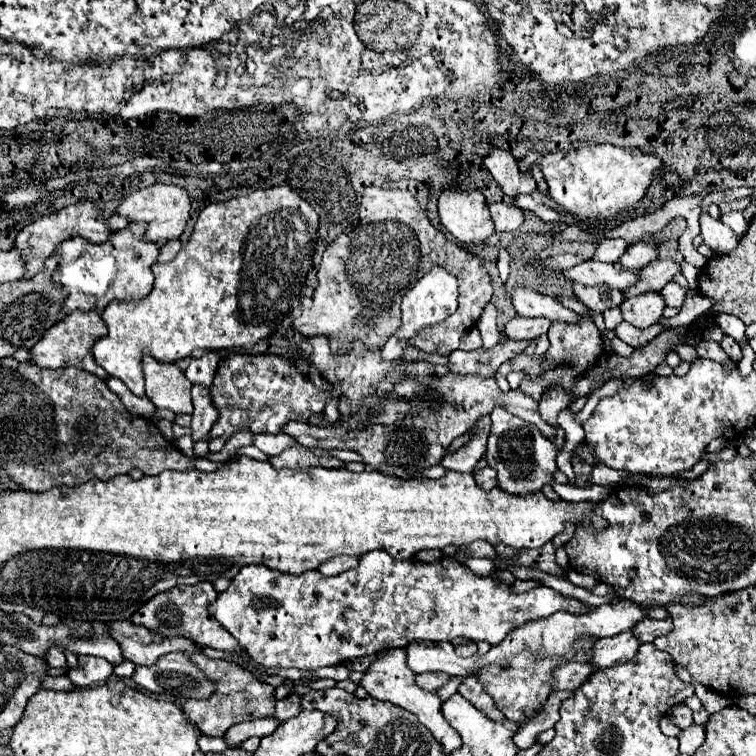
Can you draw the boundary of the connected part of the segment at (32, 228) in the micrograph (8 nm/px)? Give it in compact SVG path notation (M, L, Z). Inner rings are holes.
M92 201L74 203L74 205L64 207L62 211L54 213L50 217L44 217L44 219L38 219L38 221L26 225L18 233L14 247L20 249L20 255L26 263L26 273L24 273L22 279L32 279L44 267L44 261L54 253L56 245L60 245L62 241L72 239L72 237L84 237L92 243L104 243L110 237L110 229L106 227L106 217L96 203L92 203Z

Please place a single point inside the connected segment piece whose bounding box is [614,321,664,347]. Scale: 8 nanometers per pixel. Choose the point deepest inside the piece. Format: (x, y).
(628, 333)

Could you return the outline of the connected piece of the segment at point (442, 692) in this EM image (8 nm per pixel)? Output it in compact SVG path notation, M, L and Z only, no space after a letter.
M452 677L452 679L450 679L442 689L438 689L436 693L442 697L442 701L446 701L450 695L454 695L454 693L456 693L456 689L458 689L458 685L460 685L460 683L462 683L462 679L460 679L460 677Z

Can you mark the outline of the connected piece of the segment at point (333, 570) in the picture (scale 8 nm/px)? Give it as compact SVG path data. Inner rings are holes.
M338 555L338 557L332 557L332 559L324 561L322 567L318 567L318 571L322 571L324 575L336 575L336 573L342 573L342 571L352 569L354 565L358 565L358 557Z

